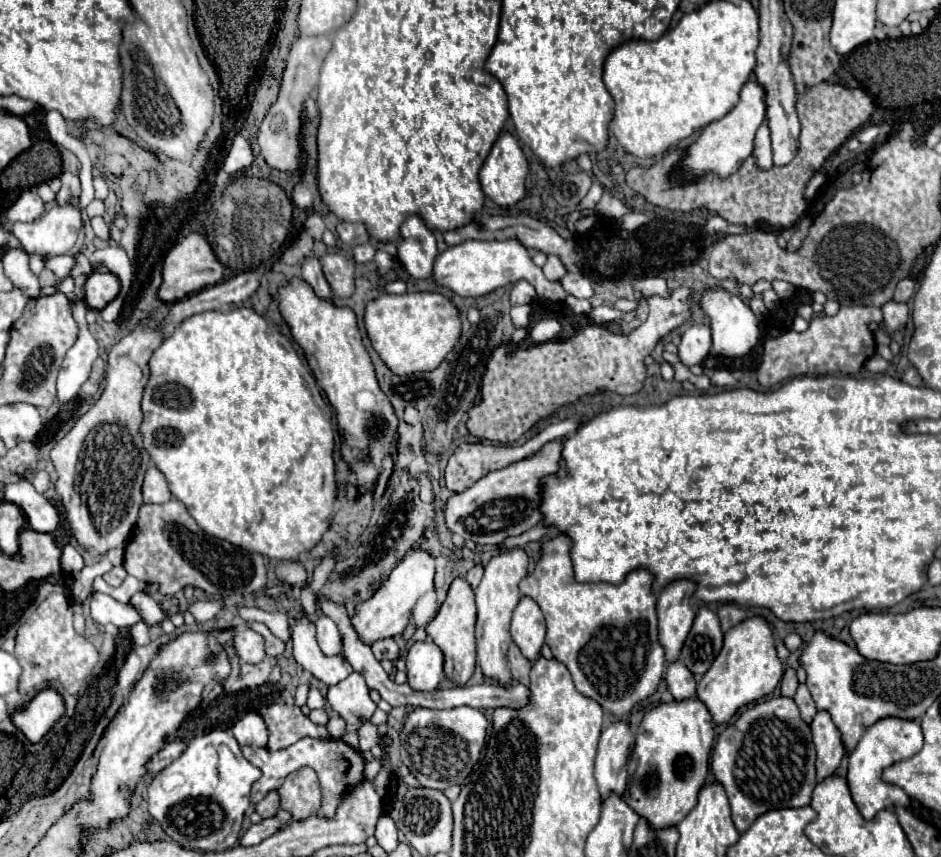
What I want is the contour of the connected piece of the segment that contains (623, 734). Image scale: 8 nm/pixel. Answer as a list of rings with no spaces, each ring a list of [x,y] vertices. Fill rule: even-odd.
[[[614,721],[602,731],[594,771],[602,799],[606,799],[612,791],[618,795],[626,791],[628,757],[632,753],[632,745],[634,731],[626,721]]]

